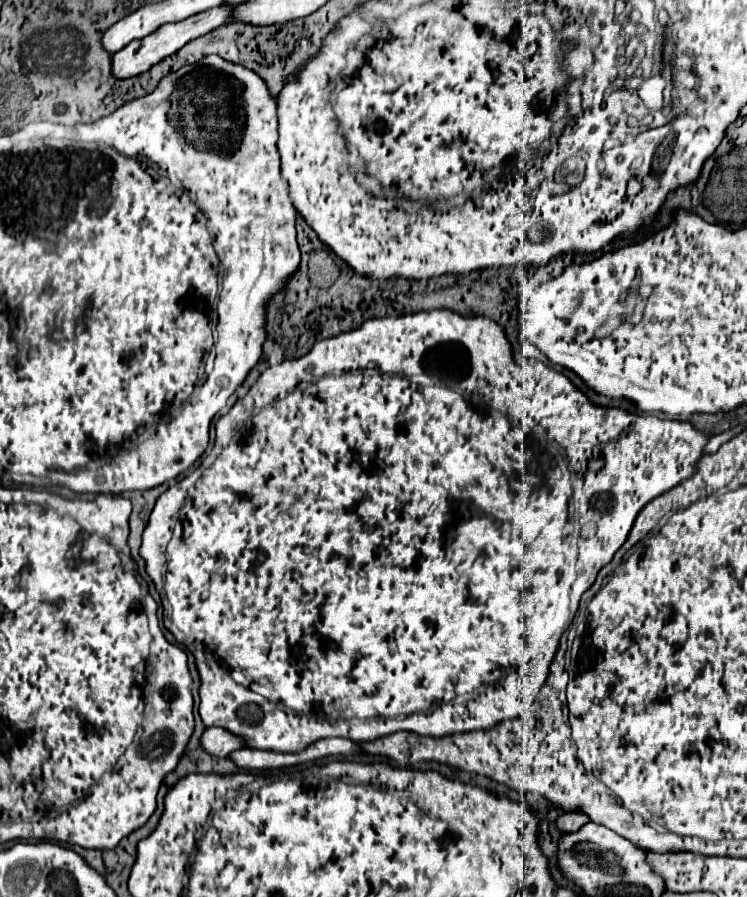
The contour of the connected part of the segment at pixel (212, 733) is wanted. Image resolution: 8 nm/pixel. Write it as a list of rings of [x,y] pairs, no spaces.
[[[209,727],[201,735],[201,747],[213,757],[229,757],[231,751],[243,747],[243,741],[241,741],[241,737],[229,733],[227,729]]]

